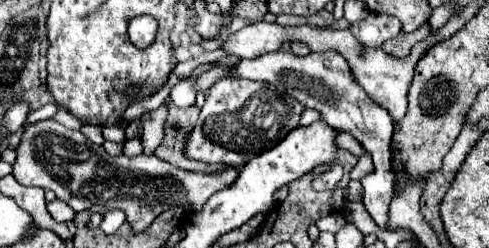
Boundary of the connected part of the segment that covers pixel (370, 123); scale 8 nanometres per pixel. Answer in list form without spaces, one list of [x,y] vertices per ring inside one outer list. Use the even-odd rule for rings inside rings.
[[[277,51],[277,53],[261,55],[257,59],[243,59],[243,61],[235,63],[229,69],[229,77],[271,83],[273,87],[277,87],[277,91],[297,99],[301,105],[305,105],[309,109],[319,111],[321,121],[329,123],[331,127],[351,133],[365,149],[369,149],[375,171],[361,179],[361,185],[365,191],[363,203],[365,203],[369,215],[373,217],[373,221],[381,229],[387,225],[387,209],[389,209],[389,203],[391,203],[393,191],[395,191],[395,175],[391,169],[391,151],[389,151],[391,149],[389,143],[393,137],[393,121],[391,121],[391,115],[385,109],[377,107],[367,97],[367,93],[357,85],[357,81],[351,77],[349,65],[345,63],[345,59],[339,53],[325,51],[325,53],[309,53],[309,55],[299,57],[299,55],[293,55],[291,51]],[[315,85],[323,85],[323,91],[329,95],[325,99],[311,95],[311,89]]]

